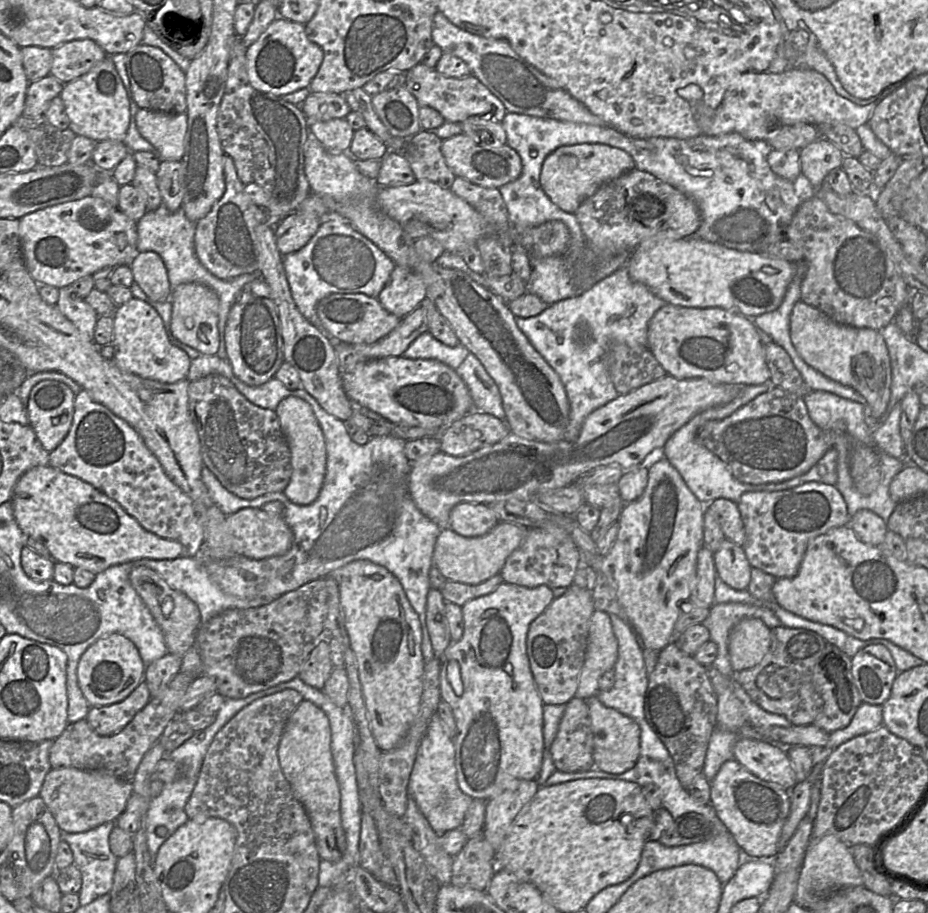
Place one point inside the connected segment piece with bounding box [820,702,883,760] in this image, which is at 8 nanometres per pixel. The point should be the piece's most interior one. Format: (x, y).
(868, 717)

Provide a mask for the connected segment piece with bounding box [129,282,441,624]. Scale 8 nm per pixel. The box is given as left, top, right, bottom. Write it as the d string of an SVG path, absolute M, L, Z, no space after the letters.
M135 282L132 283L132 285L129 287L129 289L130 289L134 298L137 298L137 299L140 299L142 301L147 302L158 312L158 314L160 315L160 317L163 321L163 324L164 324L164 327L165 327L165 330L166 330L166 333L167 333L167 336L168 336L170 342L173 345L175 345L178 348L185 351L187 353L187 355L189 356L189 358L191 359L191 365L190 365L190 369L189 369L189 372L187 375L187 379L189 379L190 381L196 381L196 380L203 378L203 377L210 375L210 374L218 374L218 375L224 376L224 377L228 378L235 385L235 387L238 389L238 391L251 403L259 406L259 407L270 409L273 411L276 411L276 408L277 408L279 402L281 400L283 400L284 398L286 398L288 396L297 396L310 404L310 406L312 407L313 412L314 412L314 414L315 414L315 416L320 424L323 435L324 435L324 439L325 439L325 443L326 443L326 452L327 452L326 473L325 473L324 483L323 483L323 486L322 486L321 491L319 493L319 496L310 505L306 505L306 506L296 505L296 504L292 503L285 496L284 492L268 493L268 494L259 496L259 497L257 497L255 499L251 499L251 500L239 498L236 495L230 493L228 490L226 490L221 485L219 480L215 477L215 475L205 465L202 467L202 470L201 470L202 481L204 482L204 484L206 485L206 487L208 489L210 498L212 499L214 504L221 510L221 512L223 514L225 514L226 516L229 516L231 514L237 513L241 509L246 509L246 508L259 508L259 509L261 509L267 503L278 501L278 502L282 503L284 506L283 518L284 518L285 522L287 523L287 525L289 526L289 528L291 529L292 534L293 534L293 542L292 542L290 549L285 554L280 555L280 556L274 556L274 557L270 557L270 558L266 558L266 559L262 559L262 560L254 560L254 559L250 559L250 558L243 557L243 556L235 556L227 561L212 561L212 560L205 560L205 558L203 558L203 560L207 564L209 576L215 581L215 583L220 587L220 589L227 594L230 594L232 596L235 596L235 597L238 597L241 599L268 600L269 602L271 602L271 601L279 598L280 596L282 596L290 591L296 590L299 587L301 587L301 586L303 586L311 581L317 580L319 578L329 577L335 571L337 571L338 569L342 568L343 566L345 566L346 564L348 564L352 561L368 560L370 562L373 562L375 564L383 566L399 580L412 608L415 610L415 612L418 615L421 615L422 618L425 619L425 624L426 624L426 602L427 602L428 592L431 588L430 581L429 581L429 571L430 571L431 567L433 566L434 547L435 547L435 543L436 543L436 540L438 538L438 535L440 533L441 528L435 522L433 522L431 519L426 517L417 508L417 506L415 505L415 503L410 495L408 480L409 480L409 472L410 472L410 468L411 468L411 463L407 459L407 457L404 453L404 446L406 444L406 440L401 439L401 438L397 438L394 436L373 436L369 439L369 441L366 444L359 445L352 440L351 435L349 434L349 432L346 429L345 423L343 421L339 420L338 418L328 414L319 405L317 400L314 397L312 397L307 391L305 391L305 389L303 389L302 387L300 387L297 390L290 390L281 381L279 381L276 377L271 378L268 382L266 382L260 386L249 386L249 385L245 384L244 382L239 380L234 375L232 367L231 367L229 361L227 360L227 352L225 351L226 350L226 341L224 338L225 333L223 336L219 336L219 349L218 349L216 355L203 355L199 351L195 350L194 348L180 342L179 340L177 340L173 336L173 334L171 332L171 328L170 328L171 316L172 316L172 304L171 304L170 299L166 300L164 302L152 301L147 297L147 295L142 291L142 289Z

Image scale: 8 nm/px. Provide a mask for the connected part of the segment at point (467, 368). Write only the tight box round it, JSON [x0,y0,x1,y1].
[456,353,505,420]

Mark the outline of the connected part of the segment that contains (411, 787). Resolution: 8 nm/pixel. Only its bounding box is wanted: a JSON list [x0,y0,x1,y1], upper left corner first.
[408,713,474,835]

